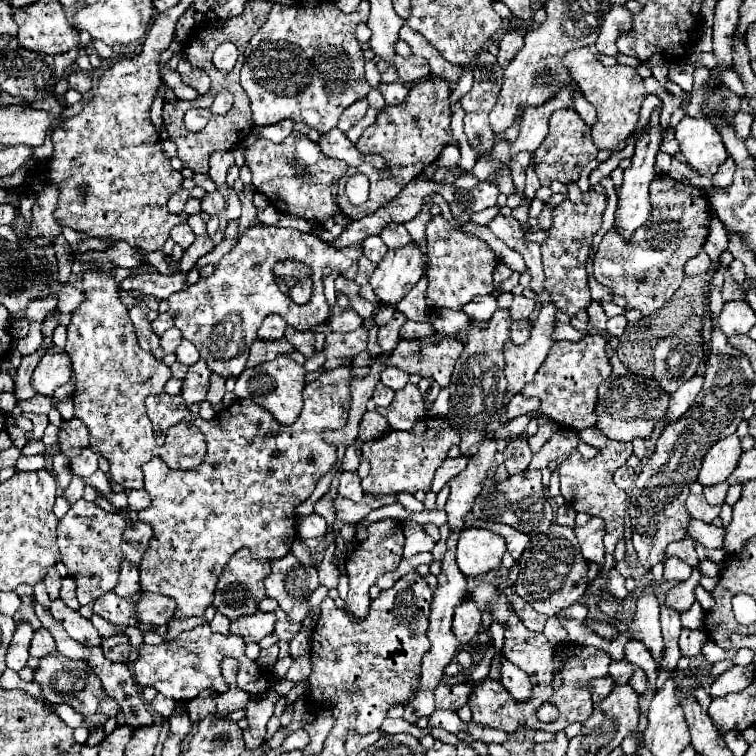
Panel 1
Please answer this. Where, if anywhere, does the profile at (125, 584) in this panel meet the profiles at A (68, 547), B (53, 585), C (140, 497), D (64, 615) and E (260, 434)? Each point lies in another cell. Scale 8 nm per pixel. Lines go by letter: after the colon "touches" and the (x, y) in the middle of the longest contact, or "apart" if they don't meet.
A: touches (119, 575)
B: apart
C: apart
D: apart
E: touches (139, 579)

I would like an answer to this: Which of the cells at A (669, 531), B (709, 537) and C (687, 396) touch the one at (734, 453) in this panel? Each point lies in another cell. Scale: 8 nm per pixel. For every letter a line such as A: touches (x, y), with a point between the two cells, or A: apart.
A: touches (709, 449)
B: apart
C: apart

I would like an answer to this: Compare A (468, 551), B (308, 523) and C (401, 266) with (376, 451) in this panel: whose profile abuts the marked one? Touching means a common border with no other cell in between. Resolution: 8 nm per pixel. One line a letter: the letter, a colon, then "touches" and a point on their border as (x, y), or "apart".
A: apart
B: apart
C: apart

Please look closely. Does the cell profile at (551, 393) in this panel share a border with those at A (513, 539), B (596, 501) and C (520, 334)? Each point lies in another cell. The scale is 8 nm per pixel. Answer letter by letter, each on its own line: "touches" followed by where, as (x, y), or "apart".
A: apart
B: touches (587, 427)
C: apart

